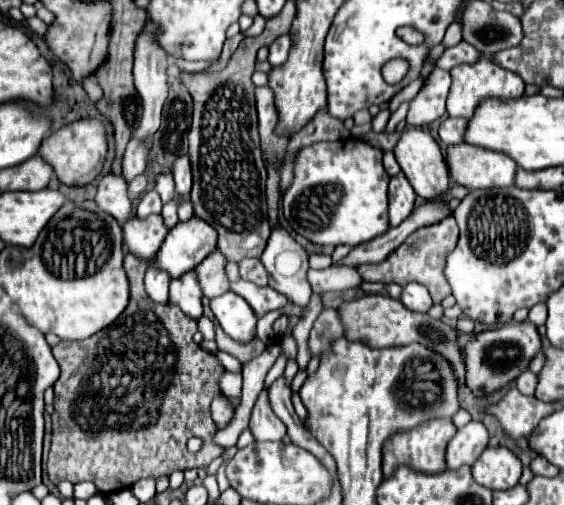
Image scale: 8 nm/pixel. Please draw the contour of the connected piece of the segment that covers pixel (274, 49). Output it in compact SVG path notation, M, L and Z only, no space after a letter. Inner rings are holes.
M281 35L279 39L275 39L269 45L269 63L273 67L283 65L287 61L287 57L289 57L289 49L291 49L291 37L289 35Z

